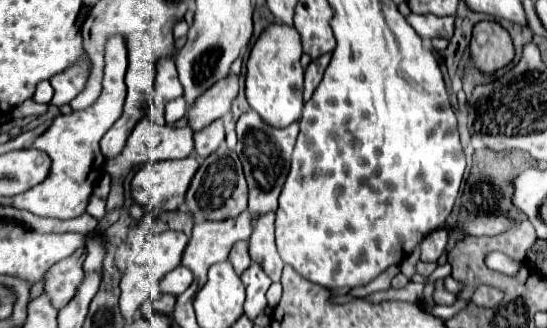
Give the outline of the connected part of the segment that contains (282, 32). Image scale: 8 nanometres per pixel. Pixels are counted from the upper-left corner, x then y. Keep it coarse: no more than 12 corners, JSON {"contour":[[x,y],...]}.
{"contour":[[267,27],[245,79],[251,109],[271,127],[303,111],[295,27]]}

